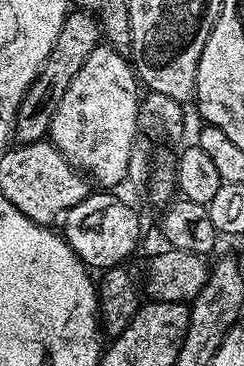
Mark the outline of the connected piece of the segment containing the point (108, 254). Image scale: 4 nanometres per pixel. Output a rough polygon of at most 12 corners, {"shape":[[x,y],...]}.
{"shape":[[95,190],[62,217],[88,269],[118,268],[139,244],[139,216]]}

